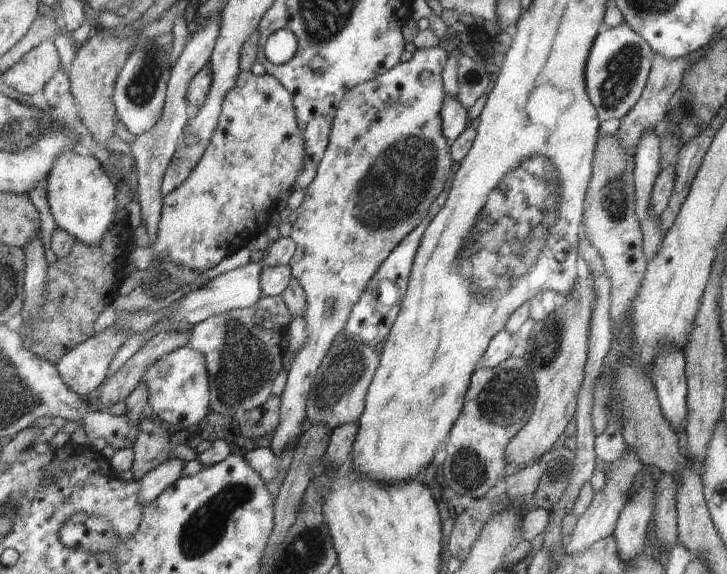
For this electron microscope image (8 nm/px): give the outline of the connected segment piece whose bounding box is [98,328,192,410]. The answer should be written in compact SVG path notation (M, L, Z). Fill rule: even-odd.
M188 329L184 333L179 332L163 332L155 335L152 339L146 342L119 370L112 376L109 376L104 384L98 389L99 390L99 409L107 410L113 404L117 402L124 402L129 398L129 394L139 386L144 380L144 377L148 374L148 371L164 356L173 353L179 348L185 347L187 345L188 334L190 330Z

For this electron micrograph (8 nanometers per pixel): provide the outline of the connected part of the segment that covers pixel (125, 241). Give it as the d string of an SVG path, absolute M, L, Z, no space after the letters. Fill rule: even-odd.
M108 170L109 176L118 188L120 206L114 221L115 228L109 230L109 238L105 244L86 246L77 241L71 254L63 259L57 259L48 267L48 284L46 302L40 316L31 323L22 318L21 326L17 329L27 347L41 359L56 365L67 354L77 349L78 345L89 341L95 333L95 322L101 312L119 295L117 280L125 278L125 267L129 264L131 239L134 238L133 228L127 218L124 206L130 199L130 193L113 171ZM119 226L119 230L117 230Z

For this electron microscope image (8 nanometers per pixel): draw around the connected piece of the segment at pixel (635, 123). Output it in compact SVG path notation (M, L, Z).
M700 52L690 53L686 57L668 60L661 57L658 53L653 54L651 61L651 72L648 74L648 83L644 87L644 93L640 95L639 101L629 110L629 115L626 115L620 122L621 127L617 134L622 146L628 150L632 156L635 144L640 135L647 129L653 129L654 125L663 120L670 104L671 98L679 89L679 84L682 78L682 73L687 69L689 63L696 61L700 57Z

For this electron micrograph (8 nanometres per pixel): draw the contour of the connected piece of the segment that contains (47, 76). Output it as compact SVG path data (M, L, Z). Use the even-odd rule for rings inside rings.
M52 40L44 41L2 75L2 82L19 93L32 95L44 90L47 82L61 69L59 54Z

